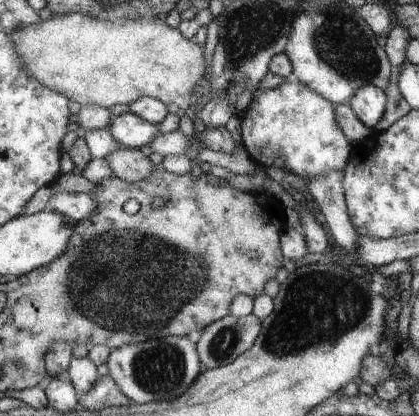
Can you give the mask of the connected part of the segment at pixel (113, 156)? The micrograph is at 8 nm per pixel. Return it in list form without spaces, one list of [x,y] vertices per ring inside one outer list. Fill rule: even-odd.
[[[121,147],[109,155],[103,157],[114,175],[127,183],[135,183],[143,177],[149,175],[156,165],[151,162],[146,150]]]

